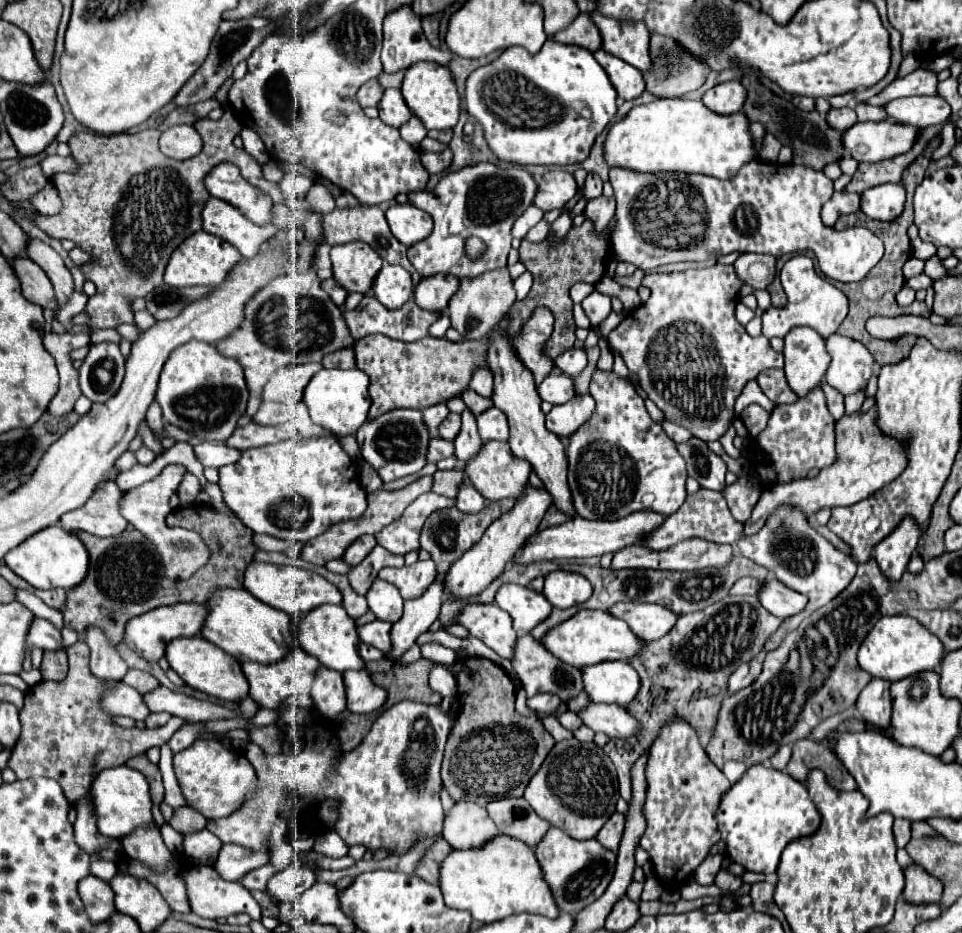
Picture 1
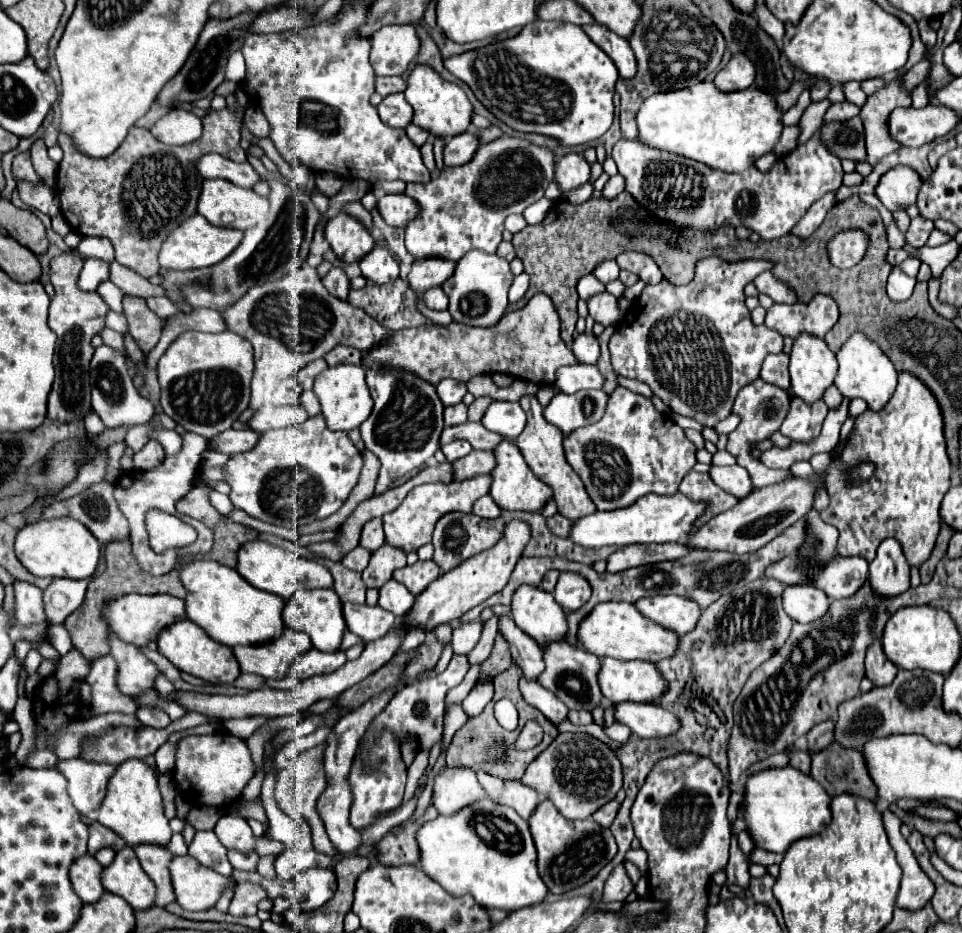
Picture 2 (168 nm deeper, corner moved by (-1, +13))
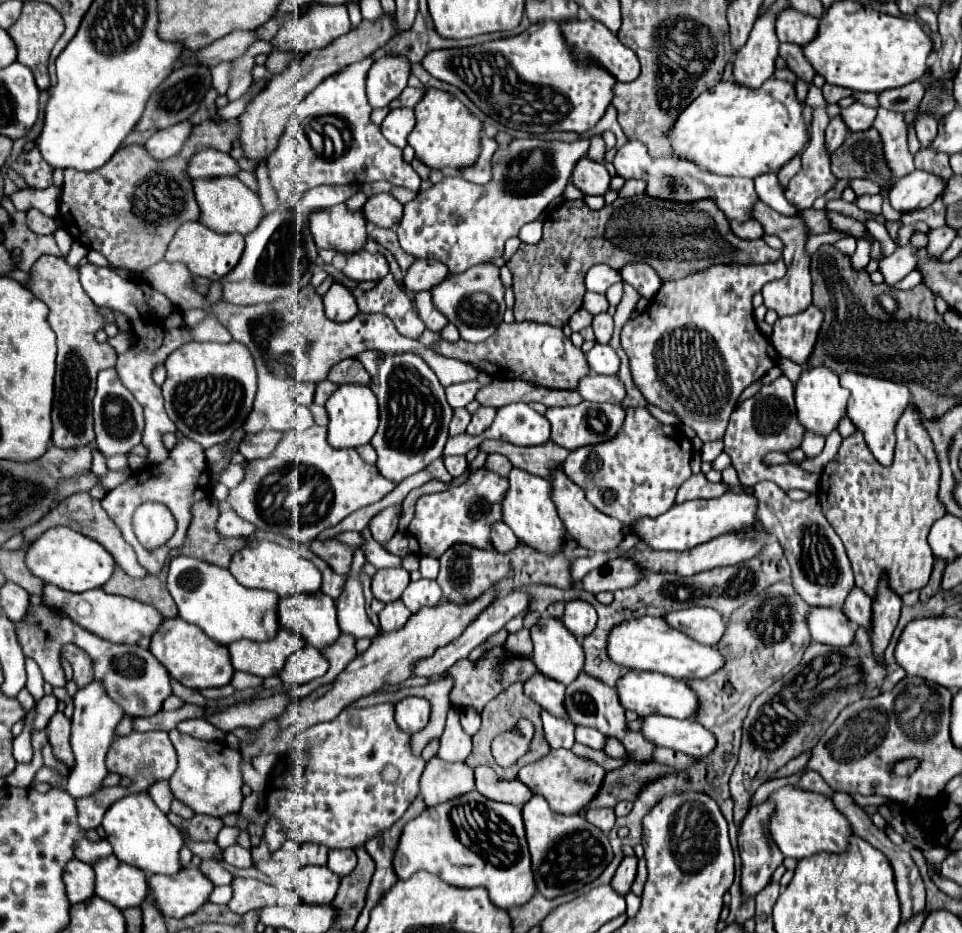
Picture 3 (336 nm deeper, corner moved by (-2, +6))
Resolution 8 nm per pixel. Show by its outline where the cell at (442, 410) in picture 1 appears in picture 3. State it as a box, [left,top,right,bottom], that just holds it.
[445,375,491,409]

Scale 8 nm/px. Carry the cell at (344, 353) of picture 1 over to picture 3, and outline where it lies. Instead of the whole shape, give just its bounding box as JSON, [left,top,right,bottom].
[329,359,369,385]

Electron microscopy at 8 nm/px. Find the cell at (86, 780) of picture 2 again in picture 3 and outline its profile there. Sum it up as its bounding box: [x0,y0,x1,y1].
[67,681,125,799]

